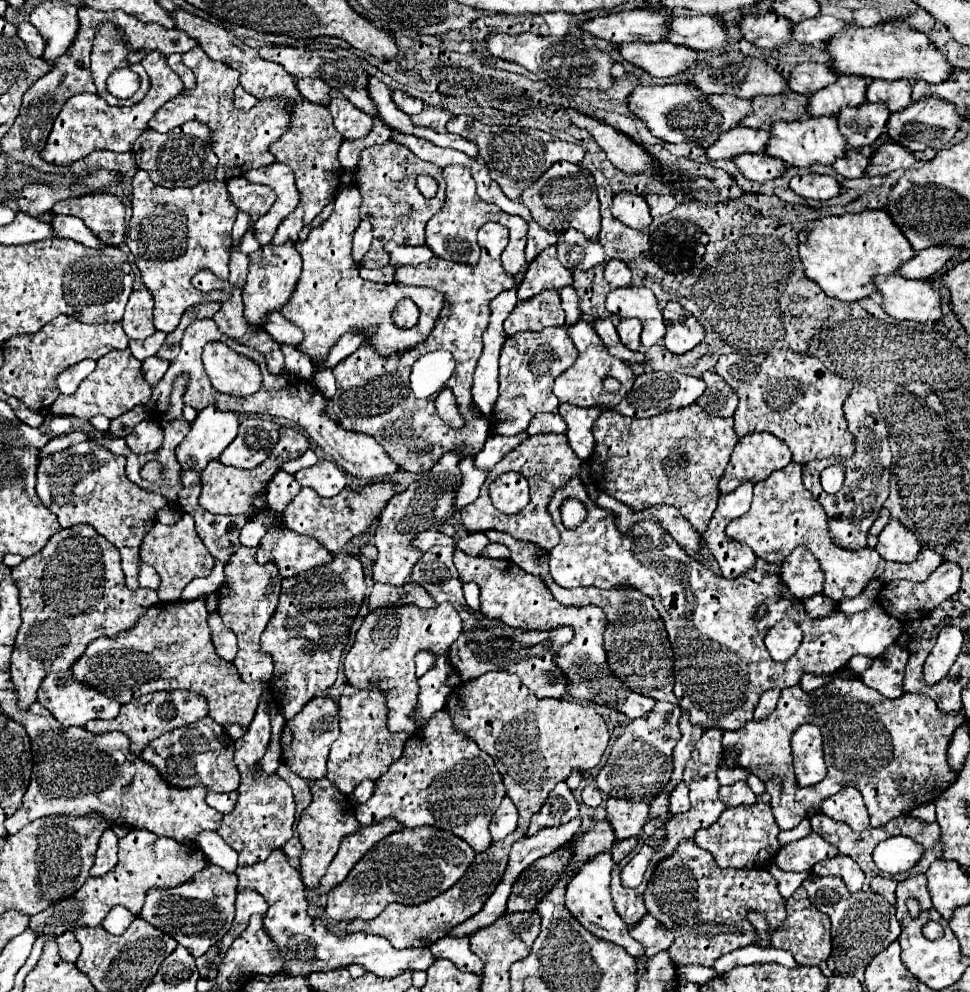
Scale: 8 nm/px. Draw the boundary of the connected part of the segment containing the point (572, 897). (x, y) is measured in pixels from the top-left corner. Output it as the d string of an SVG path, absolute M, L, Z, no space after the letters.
M600 852L596 856L592 856L580 870L578 874L570 880L570 884L566 886L566 906L570 910L570 914L574 918L580 920L580 924L590 930L594 936L598 938L604 938L604 940L610 940L622 948L628 950L628 954L632 956L642 956L644 954L644 946L640 946L640 942L636 942L630 932L628 932L628 926L622 922L620 914L616 912L614 904L612 904L612 898L610 898L610 892L608 892L608 886L610 886L610 872L614 868L614 862L612 862L612 854L610 852Z

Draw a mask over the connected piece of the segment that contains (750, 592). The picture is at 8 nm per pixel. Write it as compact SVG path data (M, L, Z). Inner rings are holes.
M578 476L570 478L562 488L556 488L548 504L548 514L562 534L560 544L550 550L550 574L556 584L564 588L614 588L618 584L630 584L642 594L650 594L656 602L676 658L674 694L690 724L704 730L740 730L752 720L762 692L798 686L804 674L834 674L854 654L878 658L904 632L904 624L880 604L856 614L834 612L824 618L810 618L802 600L794 598L784 582L780 582L780 566L760 562L760 558L754 570L740 578L728 580L716 576L702 562L688 556L656 518L640 520L628 532L620 532L616 516L588 496ZM566 496L580 498L588 506L584 532L562 526L558 508ZM760 606L766 606L762 618L758 618ZM792 606L794 622L800 626L803 640L790 660L774 662L764 646L764 636L778 620L792 616Z

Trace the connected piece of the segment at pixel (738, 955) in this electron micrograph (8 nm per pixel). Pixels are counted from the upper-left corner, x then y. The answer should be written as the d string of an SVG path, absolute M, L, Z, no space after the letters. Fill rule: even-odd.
M748 946L748 948L740 948L740 950L732 950L728 954L724 954L722 958L718 958L714 962L714 970L718 974L726 974L736 966L746 966L746 964L764 964L764 962L778 962L784 966L796 966L796 960L792 958L792 954L784 952L784 950L776 950L772 946L762 948L762 946Z

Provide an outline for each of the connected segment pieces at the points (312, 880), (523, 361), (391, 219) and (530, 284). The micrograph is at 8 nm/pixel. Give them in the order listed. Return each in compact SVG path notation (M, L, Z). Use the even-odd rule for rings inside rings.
M326 778L316 780L312 784L312 802L302 812L300 822L298 822L298 836L304 846L304 852L300 856L300 874L308 888L318 888L322 876L326 874L326 868L330 866L330 862L340 846L342 836L356 832L358 820L354 816L354 810L356 808L348 800L348 796L344 796L340 790L336 790L336 786L332 786L332 782L328 782Z
M546 328L542 332L520 332L510 338L506 338L500 354L500 396L494 406L494 414L490 418L490 432L512 436L520 434L528 428L530 420L538 412L558 412L558 398L552 394L552 384L558 374L562 374L572 362L576 360L576 346L572 344L566 328Z
M388 140L384 144L370 146L360 154L360 160L352 178L352 186L356 186L362 196L362 206L360 206L362 220L368 220L374 228L372 246L362 260L366 268L384 268L388 264L390 254L384 250L384 244L388 240L394 240L396 244L410 244L410 246L426 244L424 226L444 204L446 184L442 178L442 168L416 158L406 146L394 140ZM420 174L428 174L438 182L438 192L434 198L424 198L422 192L418 190L416 178Z
M550 246L532 260L522 284L518 286L518 298L530 298L546 288L558 290L566 284L572 284L572 272L560 264L556 248Z

